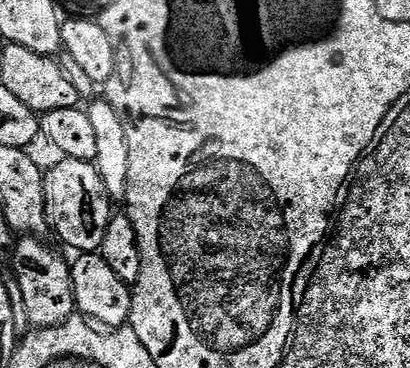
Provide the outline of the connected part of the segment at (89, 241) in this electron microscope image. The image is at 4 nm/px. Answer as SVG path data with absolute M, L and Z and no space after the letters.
M61 158L59 162L43 174L43 197L45 203L46 219L51 232L77 254L93 254L97 252L105 237L112 216L112 201L105 189L101 175L93 162L78 161L77 159Z

